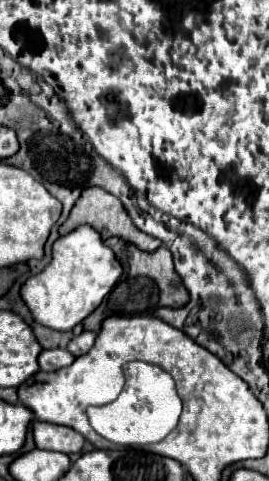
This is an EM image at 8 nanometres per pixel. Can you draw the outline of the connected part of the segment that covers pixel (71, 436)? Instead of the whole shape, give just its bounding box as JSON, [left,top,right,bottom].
[32,420,86,454]

